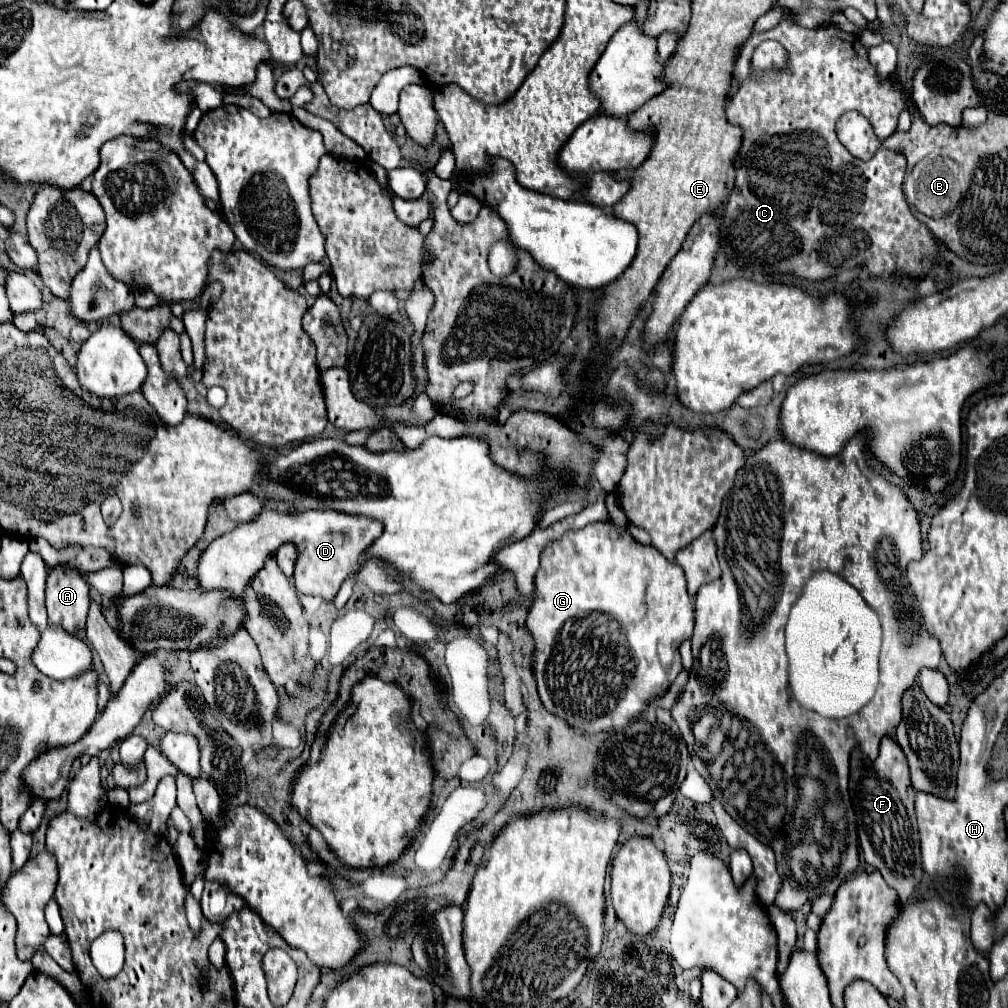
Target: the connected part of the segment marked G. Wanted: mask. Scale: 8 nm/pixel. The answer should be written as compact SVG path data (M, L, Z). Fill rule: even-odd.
M593 522L581 530L569 530L561 540L549 544L543 550L543 568L535 578L535 596L527 614L525 630L533 636L533 674L537 680L537 690L543 706L561 716L571 728L583 734L599 734L605 730L623 730L629 722L633 722L641 712L645 712L647 702L651 698L659 698L667 692L671 682L683 670L679 646L693 632L693 600L687 594L687 578L677 564L667 562L653 546L639 544L629 532L619 530L607 522Z

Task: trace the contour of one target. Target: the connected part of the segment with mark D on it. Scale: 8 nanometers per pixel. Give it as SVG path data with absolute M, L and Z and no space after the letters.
M309 510L307 514L279 514L279 512L261 512L251 522L237 524L235 530L223 534L221 538L213 540L203 554L197 560L197 590L209 592L209 590L227 590L233 596L241 596L251 578L263 567L265 558L274 555L281 544L293 542L297 548L303 548L303 556L299 556L299 562L295 564L293 582L299 592L299 596L321 596L327 600L333 600L339 592L343 580L351 576L363 562L359 562L359 554L371 546L375 538L383 532L383 526L375 522L373 518L355 518L349 514L337 514L337 512L319 512Z

